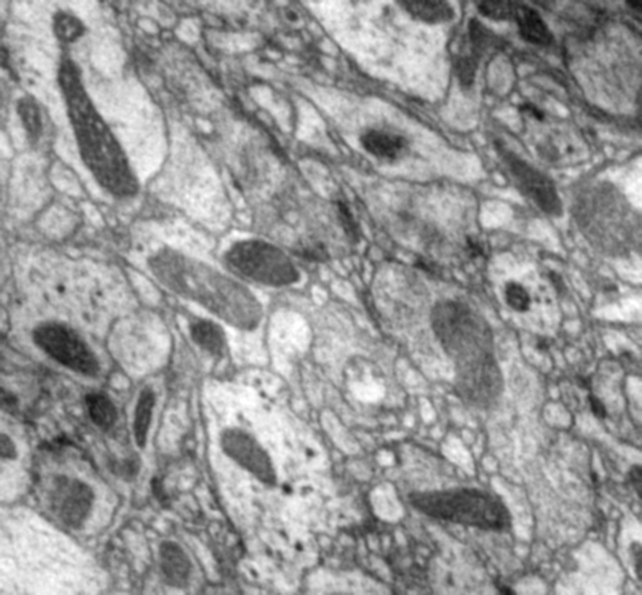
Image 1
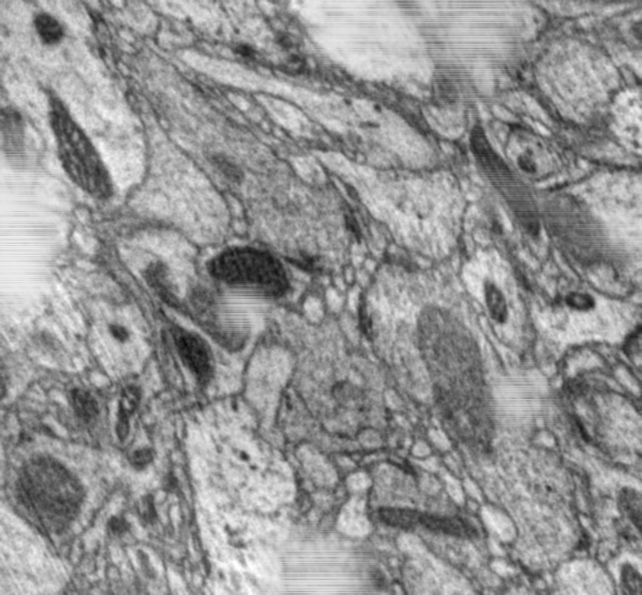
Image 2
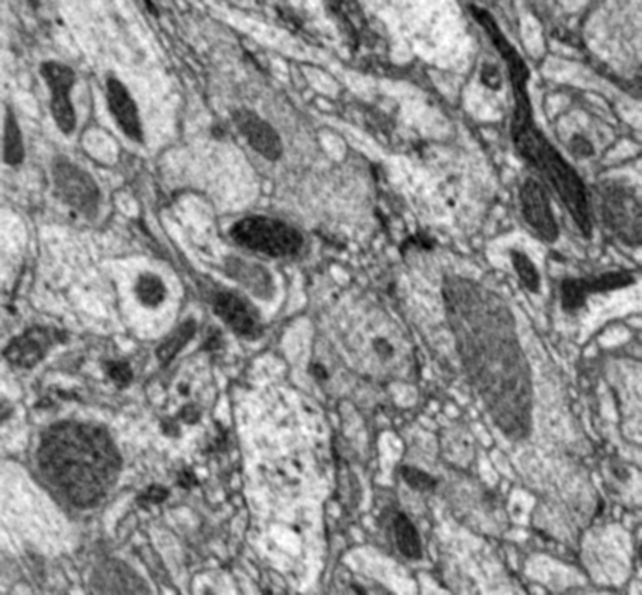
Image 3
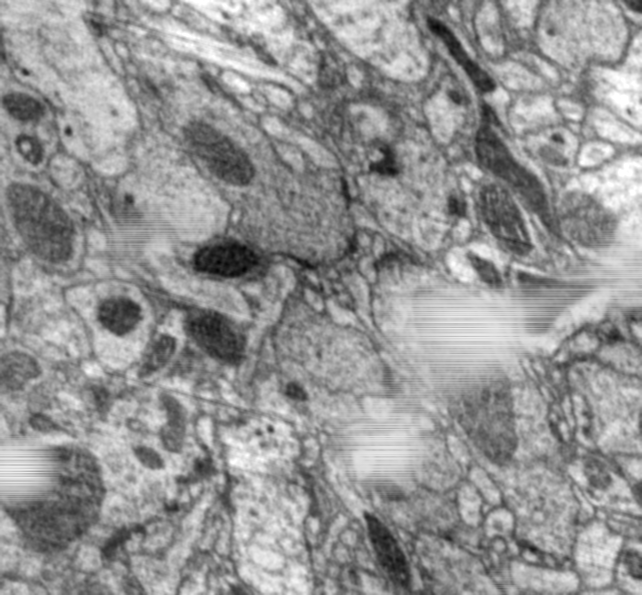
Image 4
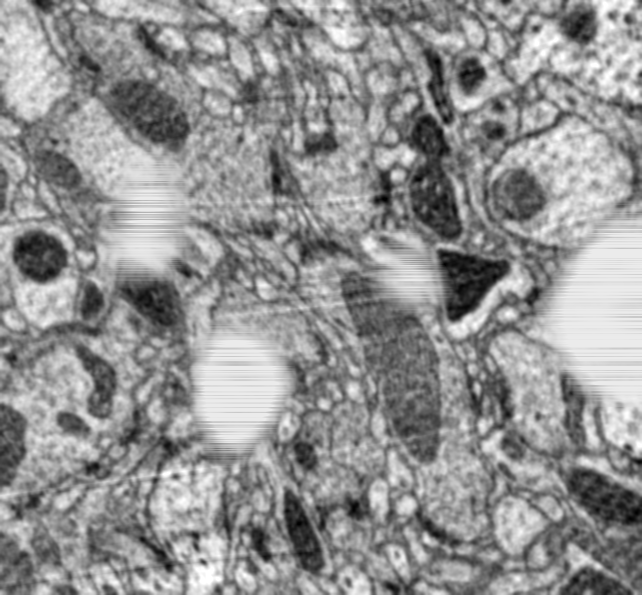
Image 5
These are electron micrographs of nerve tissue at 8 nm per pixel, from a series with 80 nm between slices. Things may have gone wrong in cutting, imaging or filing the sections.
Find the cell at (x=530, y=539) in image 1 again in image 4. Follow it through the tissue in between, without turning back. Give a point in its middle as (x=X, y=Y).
(x=501, y=522)

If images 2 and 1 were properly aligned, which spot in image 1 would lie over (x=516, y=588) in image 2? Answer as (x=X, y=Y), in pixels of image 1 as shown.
(x=527, y=568)

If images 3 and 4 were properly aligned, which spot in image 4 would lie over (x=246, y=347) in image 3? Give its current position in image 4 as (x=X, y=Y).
(x=224, y=372)

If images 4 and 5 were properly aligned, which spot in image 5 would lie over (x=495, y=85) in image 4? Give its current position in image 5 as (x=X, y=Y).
(x=441, y=58)

